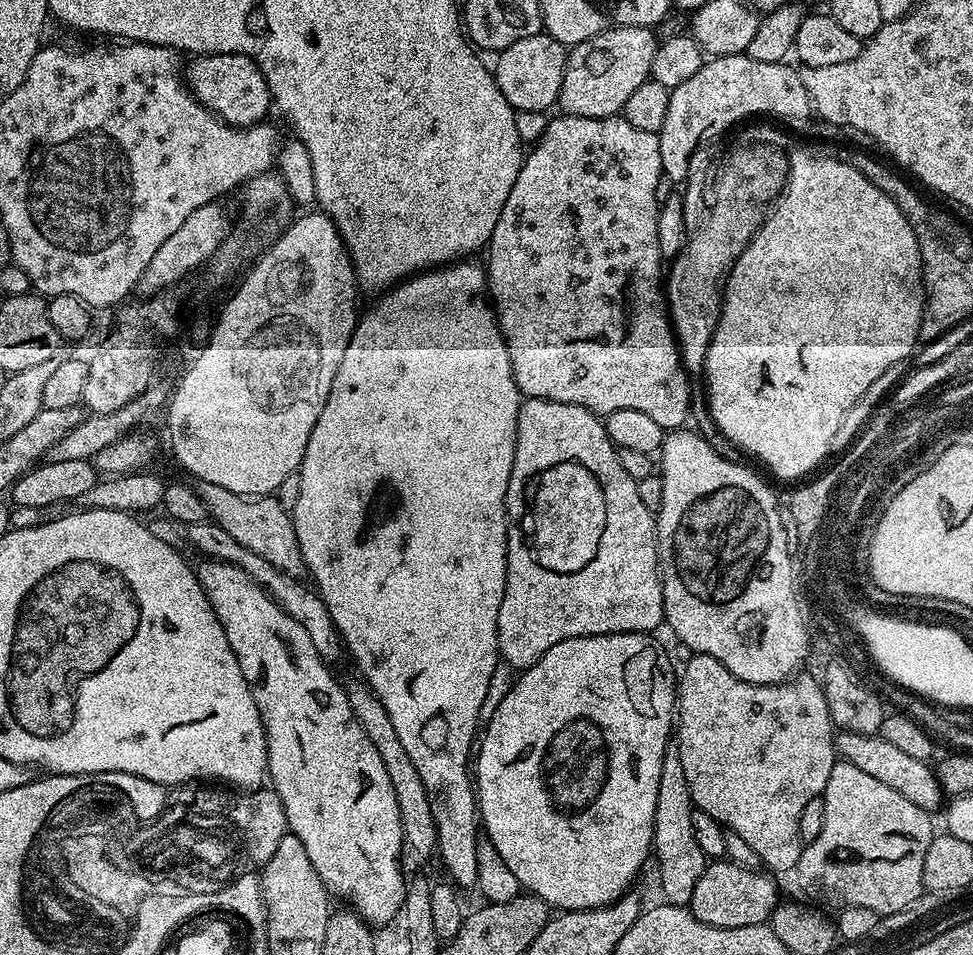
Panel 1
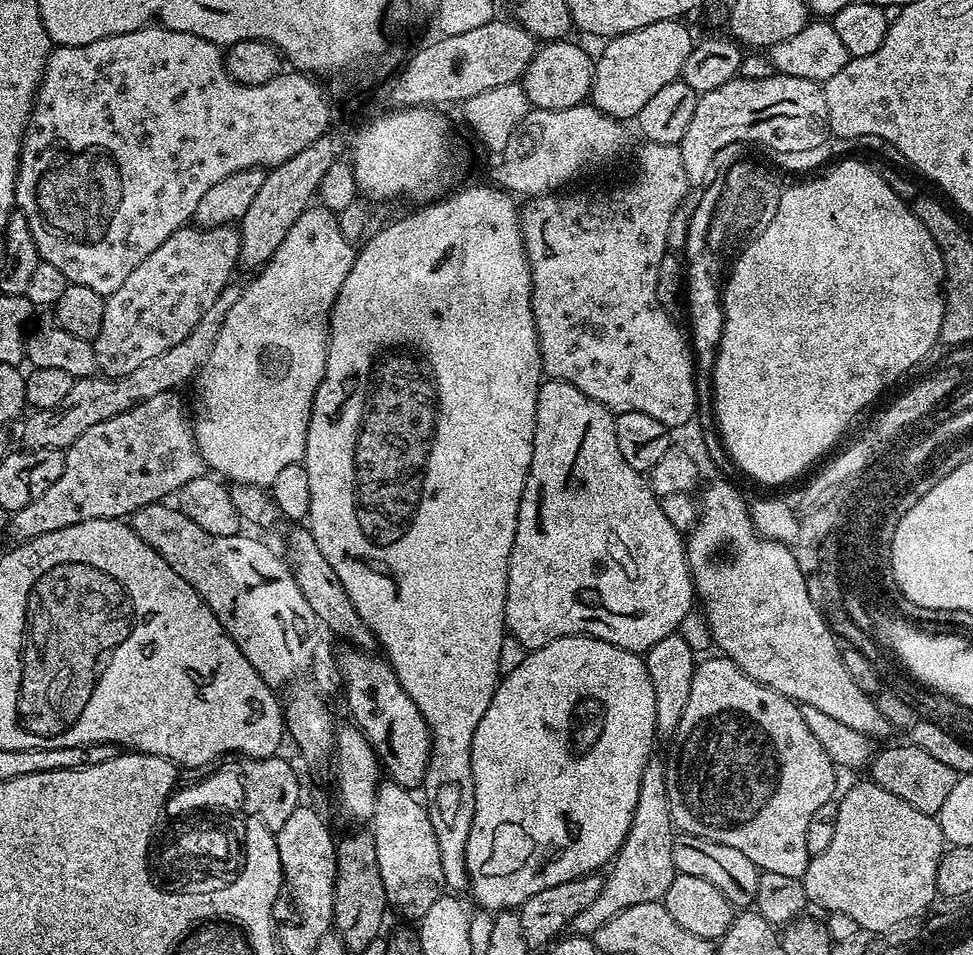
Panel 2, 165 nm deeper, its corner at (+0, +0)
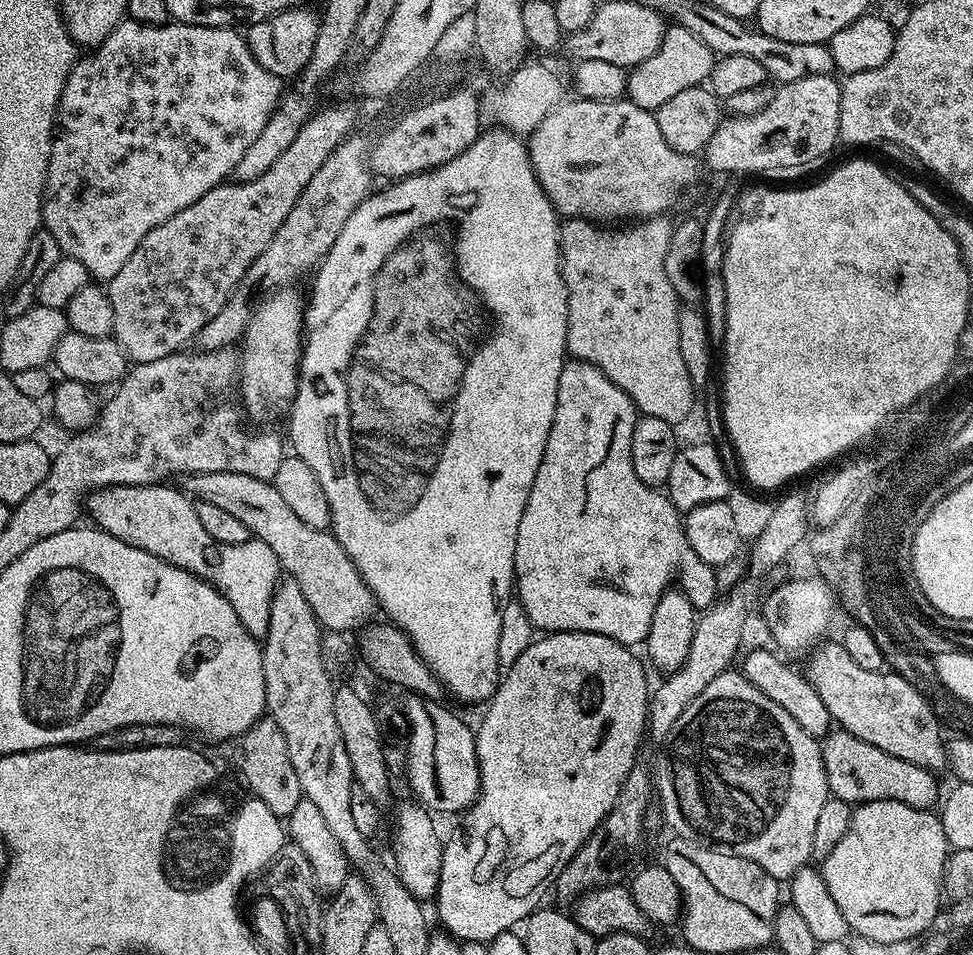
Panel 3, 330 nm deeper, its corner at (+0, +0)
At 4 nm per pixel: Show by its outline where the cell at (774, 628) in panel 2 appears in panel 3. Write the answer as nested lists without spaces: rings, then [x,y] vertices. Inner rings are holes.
[[[839,642],[828,643],[812,649],[807,657],[806,675],[814,690],[818,690],[826,710],[830,710],[833,721],[862,742],[870,742],[870,746],[894,754],[894,758],[914,762],[923,768],[943,769],[946,740],[940,737],[941,721],[932,713],[926,696],[891,670],[862,670]]]

